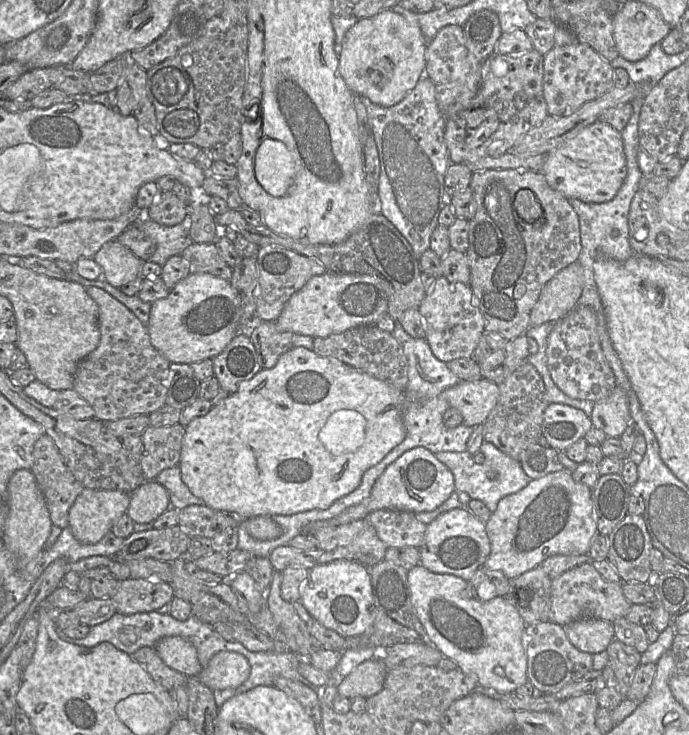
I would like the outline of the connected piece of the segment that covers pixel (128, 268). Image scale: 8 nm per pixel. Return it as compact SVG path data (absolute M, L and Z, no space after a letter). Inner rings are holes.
M116 239L105 243L93 260L102 268L105 280L116 288L141 276L143 261Z

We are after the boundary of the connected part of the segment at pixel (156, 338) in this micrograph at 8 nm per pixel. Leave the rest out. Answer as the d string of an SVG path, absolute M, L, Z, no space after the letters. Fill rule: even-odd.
M190 273L179 281L165 298L151 305L147 331L152 345L170 363L194 363L220 354L240 330L240 300L230 281L209 273Z

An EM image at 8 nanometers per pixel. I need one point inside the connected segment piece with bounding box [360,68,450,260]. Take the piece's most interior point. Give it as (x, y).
(409, 136)

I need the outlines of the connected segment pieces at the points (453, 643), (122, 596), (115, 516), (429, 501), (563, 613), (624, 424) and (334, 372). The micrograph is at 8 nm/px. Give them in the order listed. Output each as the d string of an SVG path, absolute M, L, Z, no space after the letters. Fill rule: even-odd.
M421 564L408 570L407 576L411 602L426 630L427 641L440 650L443 656L454 660L461 671L475 674L482 690L513 693L517 687L528 681L524 642L526 623L504 596L496 596L488 601L465 598L462 592L468 588L466 580L453 574L431 572Z
M128 578L119 581L119 587L111 597L117 612L124 615L156 611L174 597L169 583Z
M85 488L69 509L68 526L75 539L95 544L127 512L131 493L122 490Z
M422 446L414 447L404 452L384 470L375 482L370 495L361 503L345 509L334 518L310 523L303 533L313 534L314 531L323 527L336 527L355 520L364 519L370 512L379 509L396 509L409 511L414 514L423 511L432 511L444 503L455 490L455 478L452 471L437 459L436 455L429 449Z
M591 563L574 567L551 580L549 621L561 626L583 618L613 623L617 618L625 617L631 606L623 595L622 585L605 580Z
M616 386L607 397L595 402L591 421L607 437L619 438L632 421L626 392Z
M292 347L287 352L283 353L276 365L270 369L261 369L258 373L256 373L251 379L247 381L243 381L239 384L237 390L233 393L230 393L224 400L222 400L219 404L213 406L211 410L204 416L197 417L193 419L186 427L185 434L182 442L182 450L179 461L179 468L181 472L181 478L183 482L187 485L189 490L197 497L201 498L204 501L204 504L210 508L215 510L229 513L234 517L239 518L252 518L257 516L271 516L271 515L292 515L299 512L304 512L313 509L327 509L329 508L333 502L337 499L349 494L354 489L356 489L362 479L363 474L367 469L374 466L378 462L380 462L395 446L403 441L406 435L406 429L403 423L403 403L405 401L405 391L401 391L389 383L386 383L382 380L379 380L372 375L358 370L346 363L341 362L338 359L333 357L325 357L320 356L313 350L307 349L305 347Z

